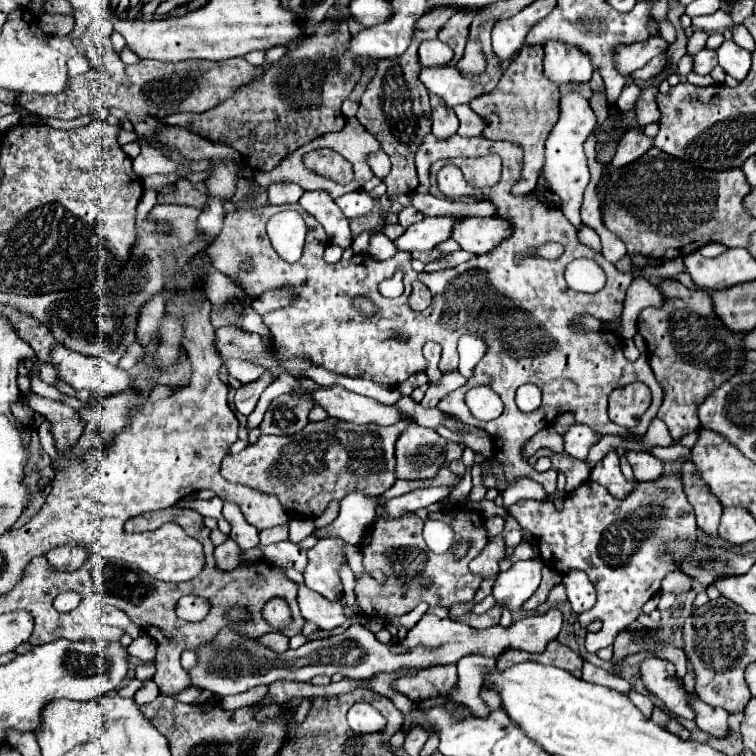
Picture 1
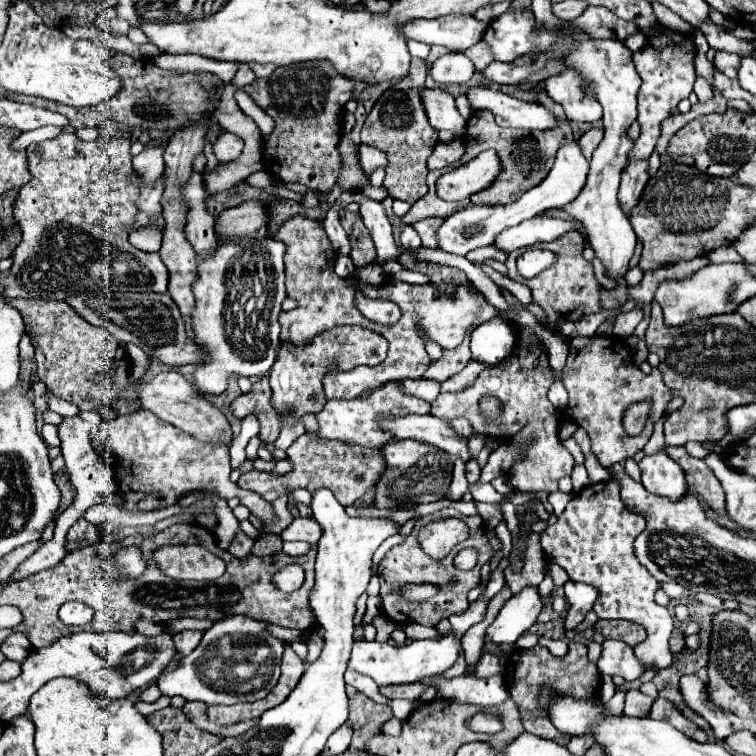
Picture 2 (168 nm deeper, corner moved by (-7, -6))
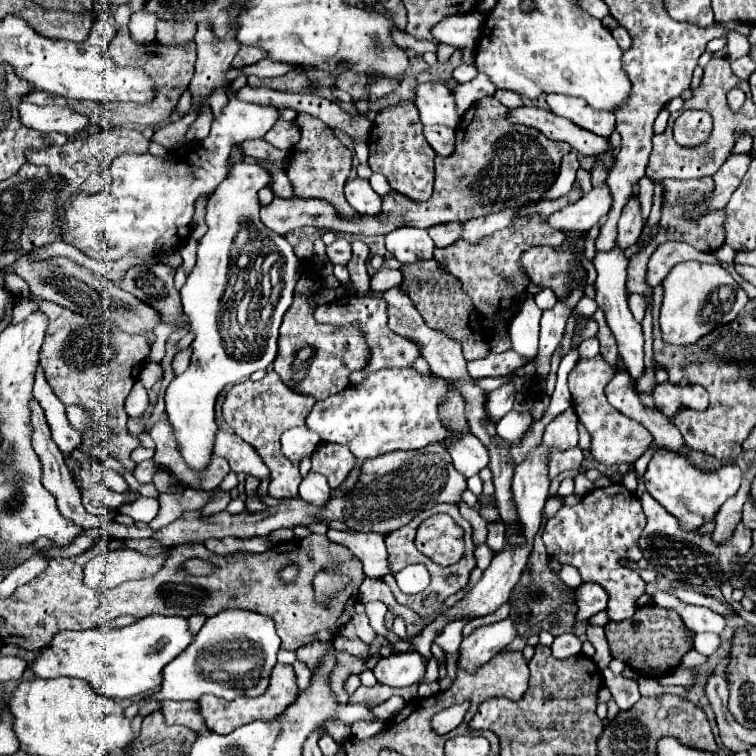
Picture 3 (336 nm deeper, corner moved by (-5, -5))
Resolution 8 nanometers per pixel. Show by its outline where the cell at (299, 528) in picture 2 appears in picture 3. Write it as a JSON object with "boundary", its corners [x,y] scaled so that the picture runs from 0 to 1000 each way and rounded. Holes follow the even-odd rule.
{"boundary":[[[434,700],[431,710],[442,718],[458,721],[481,747],[484,763],[503,766],[513,753],[513,731],[508,721],[508,708],[503,705],[455,705]]]}

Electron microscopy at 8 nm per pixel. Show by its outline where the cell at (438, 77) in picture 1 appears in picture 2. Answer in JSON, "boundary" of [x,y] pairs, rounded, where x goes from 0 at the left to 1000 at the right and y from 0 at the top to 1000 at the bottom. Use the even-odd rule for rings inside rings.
{"boundary":[[[624,116],[616,127],[624,138],[624,146],[648,146],[659,167],[693,172],[728,172],[738,167],[738,153],[717,138],[690,135],[651,116]]]}

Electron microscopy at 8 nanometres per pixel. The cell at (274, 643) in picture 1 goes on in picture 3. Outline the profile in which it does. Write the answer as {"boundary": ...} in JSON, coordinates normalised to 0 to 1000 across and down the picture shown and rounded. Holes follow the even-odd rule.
{"boundary":[[[368,877],[362,885],[360,885],[360,893],[357,893],[357,906],[352,911],[349,919],[344,922],[315,922],[310,927],[296,927],[291,922],[283,922],[283,919],[270,919],[262,933],[265,935],[265,943],[275,959],[278,967],[283,970],[291,970],[291,972],[299,972],[299,970],[307,970],[312,962],[320,962],[325,956],[333,956],[333,954],[341,954],[341,951],[349,951],[349,954],[360,954],[365,946],[370,946],[394,919],[394,909],[392,909],[392,893],[389,893],[389,882],[386,880],[376,880],[376,877]]]}

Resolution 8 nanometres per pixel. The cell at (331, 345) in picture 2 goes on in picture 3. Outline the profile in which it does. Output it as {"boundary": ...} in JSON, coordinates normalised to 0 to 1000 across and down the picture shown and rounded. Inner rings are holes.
{"boundary":[[[394,369],[392,374],[392,390],[389,401],[384,403],[384,411],[378,411],[373,433],[370,433],[370,446],[368,446],[368,470],[360,480],[362,491],[370,496],[373,507],[386,512],[389,517],[399,517],[399,522],[410,522],[418,530],[426,530],[452,515],[460,512],[460,496],[466,491],[476,491],[484,485],[489,478],[489,459],[484,459],[484,443],[479,443],[479,435],[474,427],[466,427],[463,433],[437,433],[437,430],[423,430],[413,419],[413,406],[405,401],[405,393],[421,382],[421,369]]]}

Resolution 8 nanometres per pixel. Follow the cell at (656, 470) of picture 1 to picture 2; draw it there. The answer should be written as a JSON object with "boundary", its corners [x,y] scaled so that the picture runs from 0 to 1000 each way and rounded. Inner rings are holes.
{"boundary":[[[870,598],[865,603],[852,603],[847,611],[849,640],[857,651],[881,656],[886,661],[902,661],[910,653],[910,640],[905,632],[905,622],[881,603],[881,598]]]}

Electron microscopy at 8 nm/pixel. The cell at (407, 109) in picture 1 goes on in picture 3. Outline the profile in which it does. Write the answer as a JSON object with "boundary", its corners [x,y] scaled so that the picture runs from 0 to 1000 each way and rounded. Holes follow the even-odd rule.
{"boundary":[[[526,134],[521,139],[508,142],[489,171],[487,179],[487,197],[489,210],[487,218],[492,226],[505,229],[521,253],[537,258],[548,266],[569,263],[571,245],[574,245],[574,197],[566,192],[558,176],[558,163],[553,157],[553,144],[545,134]]]}

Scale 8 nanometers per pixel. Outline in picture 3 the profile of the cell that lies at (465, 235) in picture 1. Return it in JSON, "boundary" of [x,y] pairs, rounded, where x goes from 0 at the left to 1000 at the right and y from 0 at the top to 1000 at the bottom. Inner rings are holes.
{"boundary":[[[791,247],[775,255],[767,266],[725,284],[720,295],[738,306],[780,306],[794,292],[794,287],[807,279],[807,269],[807,250]]]}

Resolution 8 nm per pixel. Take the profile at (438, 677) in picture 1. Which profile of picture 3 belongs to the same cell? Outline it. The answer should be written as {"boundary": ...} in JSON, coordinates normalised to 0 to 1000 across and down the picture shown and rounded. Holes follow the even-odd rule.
{"boundary":[[[497,903],[495,909],[474,909],[468,914],[468,919],[463,922],[463,930],[479,930],[479,933],[495,935],[495,933],[503,933],[505,927],[516,925],[519,919],[526,919],[526,911]]]}

